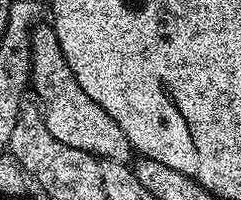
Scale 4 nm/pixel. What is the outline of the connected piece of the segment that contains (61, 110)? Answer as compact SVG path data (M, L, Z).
M38 24L30 31L30 86L32 94L42 107L42 115L48 124L48 132L68 144L68 148L80 148L99 159L107 158L117 162L129 163L132 158L132 147L128 136L120 132L120 124L80 88L68 60L64 60L64 51L60 49L60 40L53 25Z

